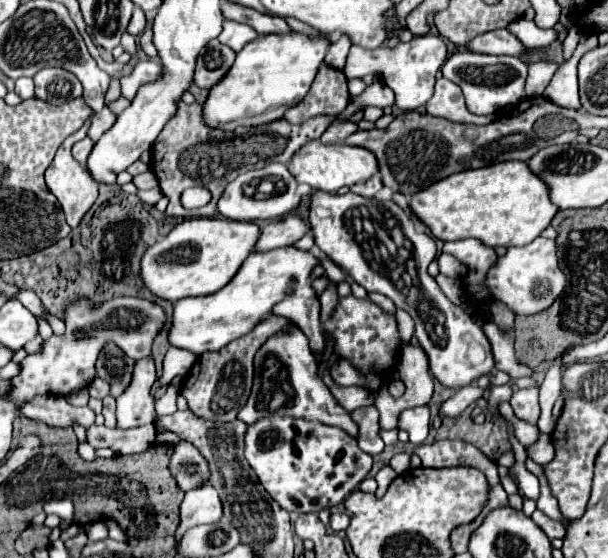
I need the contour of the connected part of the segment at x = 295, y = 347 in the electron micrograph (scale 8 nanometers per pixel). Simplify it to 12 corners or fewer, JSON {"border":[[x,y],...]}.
{"border":[[298,326],[272,336],[238,420],[294,416],[358,438]]}

